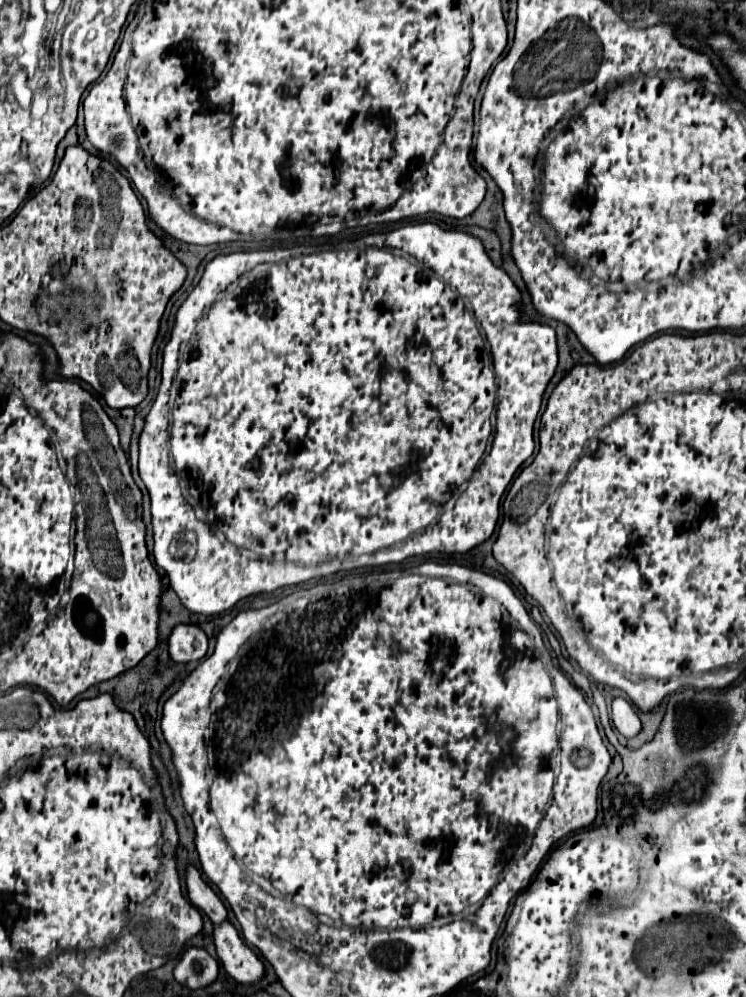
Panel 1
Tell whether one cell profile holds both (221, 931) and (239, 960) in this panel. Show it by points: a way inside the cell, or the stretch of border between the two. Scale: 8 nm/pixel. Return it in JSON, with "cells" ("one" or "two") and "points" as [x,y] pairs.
{"cells":"one","points":[[230,934]]}

